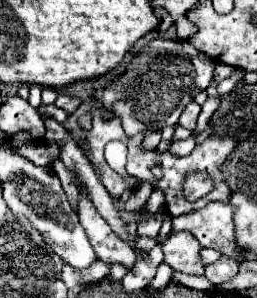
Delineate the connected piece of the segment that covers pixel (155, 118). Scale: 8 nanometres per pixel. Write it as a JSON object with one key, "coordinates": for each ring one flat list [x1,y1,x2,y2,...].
{"coordinates":[[152,40,140,54,134,56,126,74,120,76,112,86,96,92,98,106,110,110,122,118,122,128,128,136,140,132,154,132,166,126,178,124,178,118,188,102,212,82,216,62,182,40]]}

